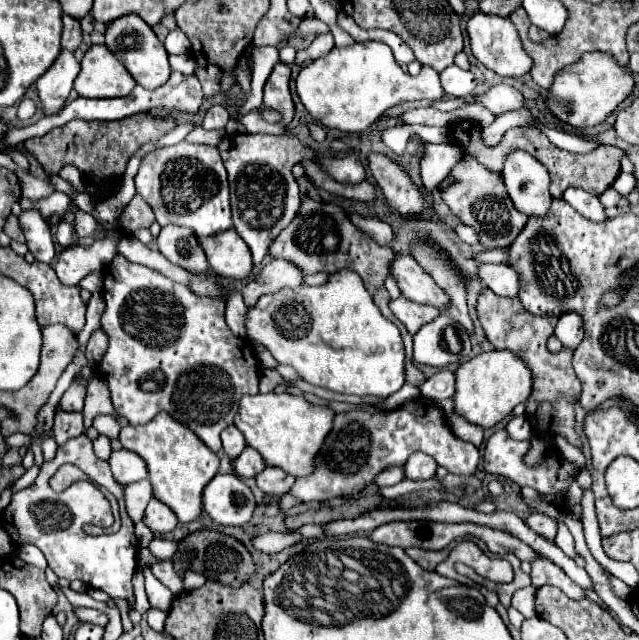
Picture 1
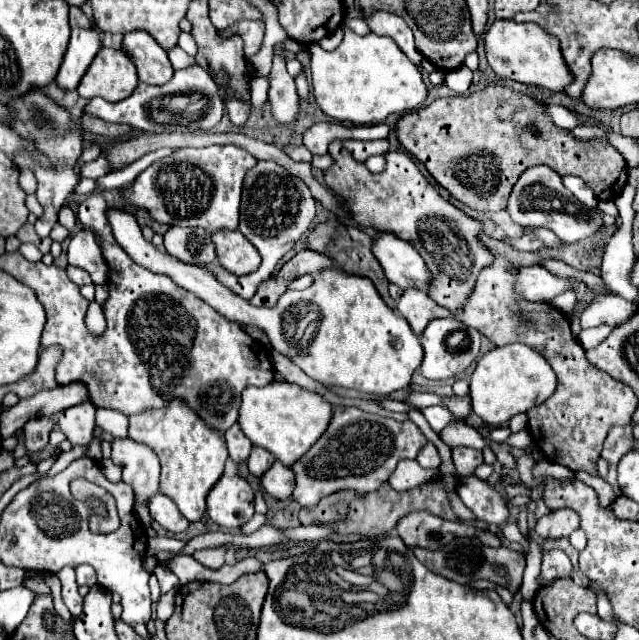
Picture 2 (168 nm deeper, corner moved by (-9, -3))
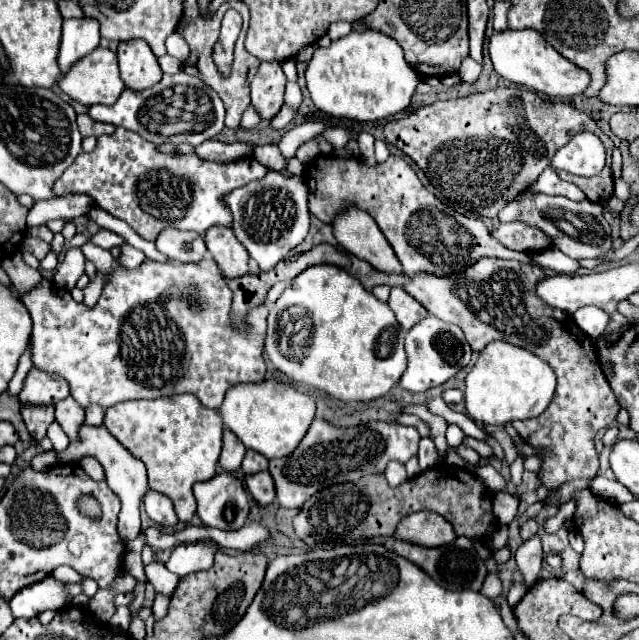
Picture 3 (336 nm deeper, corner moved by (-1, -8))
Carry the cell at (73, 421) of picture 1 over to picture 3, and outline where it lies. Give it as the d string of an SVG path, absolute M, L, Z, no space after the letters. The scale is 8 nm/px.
M67 396L55 404L55 420L61 424L63 432L69 436L69 440L75 440L79 426L85 420L83 408L75 402L73 396Z

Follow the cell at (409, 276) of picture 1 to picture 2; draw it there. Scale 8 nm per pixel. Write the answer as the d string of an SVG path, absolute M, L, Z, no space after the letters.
M383 233L375 243L373 243L373 255L377 257L377 261L381 263L387 279L395 285L399 285L401 289L421 289L421 291L427 291L429 285L431 285L431 271L427 269L425 261L421 259L421 255L403 239L399 239L397 235L393 233Z

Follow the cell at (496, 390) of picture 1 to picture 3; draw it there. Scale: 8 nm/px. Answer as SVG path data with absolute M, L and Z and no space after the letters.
M491 342L465 378L465 406L477 424L503 426L511 420L529 420L543 414L555 394L555 372L539 356L507 342Z

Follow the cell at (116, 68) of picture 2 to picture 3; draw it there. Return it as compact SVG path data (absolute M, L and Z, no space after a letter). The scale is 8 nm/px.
M107 48L93 50L73 64L59 80L59 88L85 106L113 104L125 90L117 68L117 54Z

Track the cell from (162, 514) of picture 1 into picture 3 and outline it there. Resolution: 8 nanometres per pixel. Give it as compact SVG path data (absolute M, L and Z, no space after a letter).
M149 490L143 500L145 500L145 510L147 510L149 518L151 518L155 524L161 524L161 526L165 526L165 528L173 528L173 526L179 522L179 520L175 518L173 502L171 502L165 494L159 494L159 492L155 492L155 490Z

